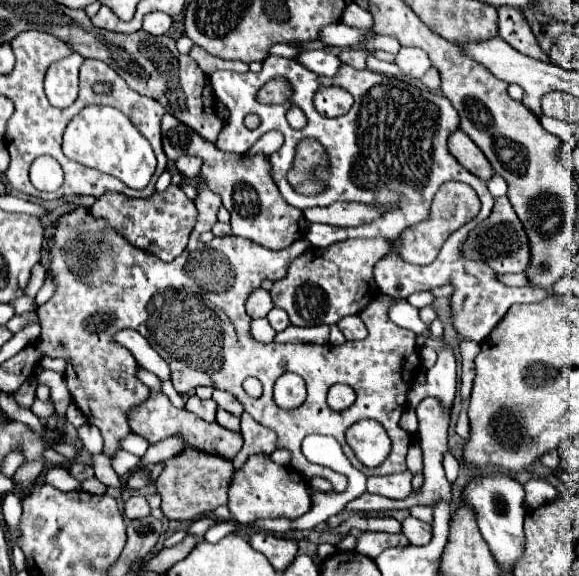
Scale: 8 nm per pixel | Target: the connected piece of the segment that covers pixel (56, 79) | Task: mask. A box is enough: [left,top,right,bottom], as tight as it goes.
[46,54,84,108]

